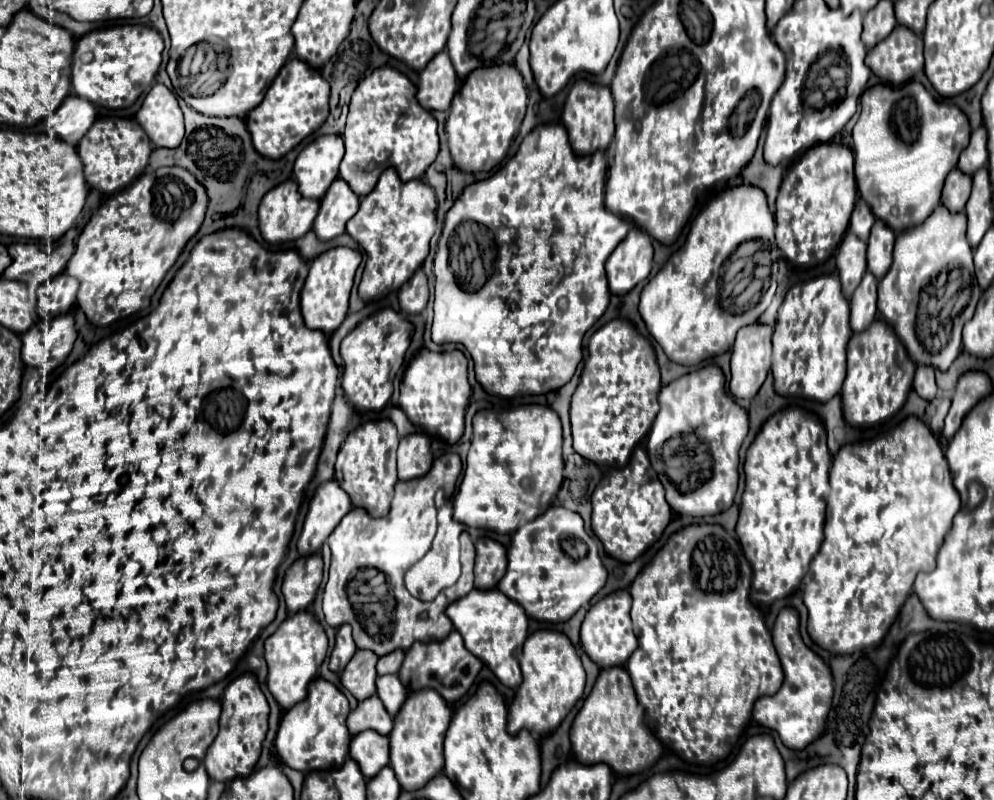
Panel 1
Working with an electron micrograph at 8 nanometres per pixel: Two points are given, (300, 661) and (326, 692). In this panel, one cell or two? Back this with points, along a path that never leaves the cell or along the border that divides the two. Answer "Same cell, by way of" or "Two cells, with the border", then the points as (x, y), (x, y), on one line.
Two cells, with the border (284, 712), (287, 712), (291, 707), (307, 698), (309, 685), (318, 676)

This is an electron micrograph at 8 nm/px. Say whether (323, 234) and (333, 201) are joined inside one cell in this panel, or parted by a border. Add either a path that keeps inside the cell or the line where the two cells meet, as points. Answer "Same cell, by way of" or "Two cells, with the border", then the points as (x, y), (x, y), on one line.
Same cell, by way of (322, 216)

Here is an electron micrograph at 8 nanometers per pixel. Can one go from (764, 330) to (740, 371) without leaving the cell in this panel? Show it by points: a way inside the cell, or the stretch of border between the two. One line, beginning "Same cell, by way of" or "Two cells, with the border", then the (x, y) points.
Same cell, by way of (743, 349)

